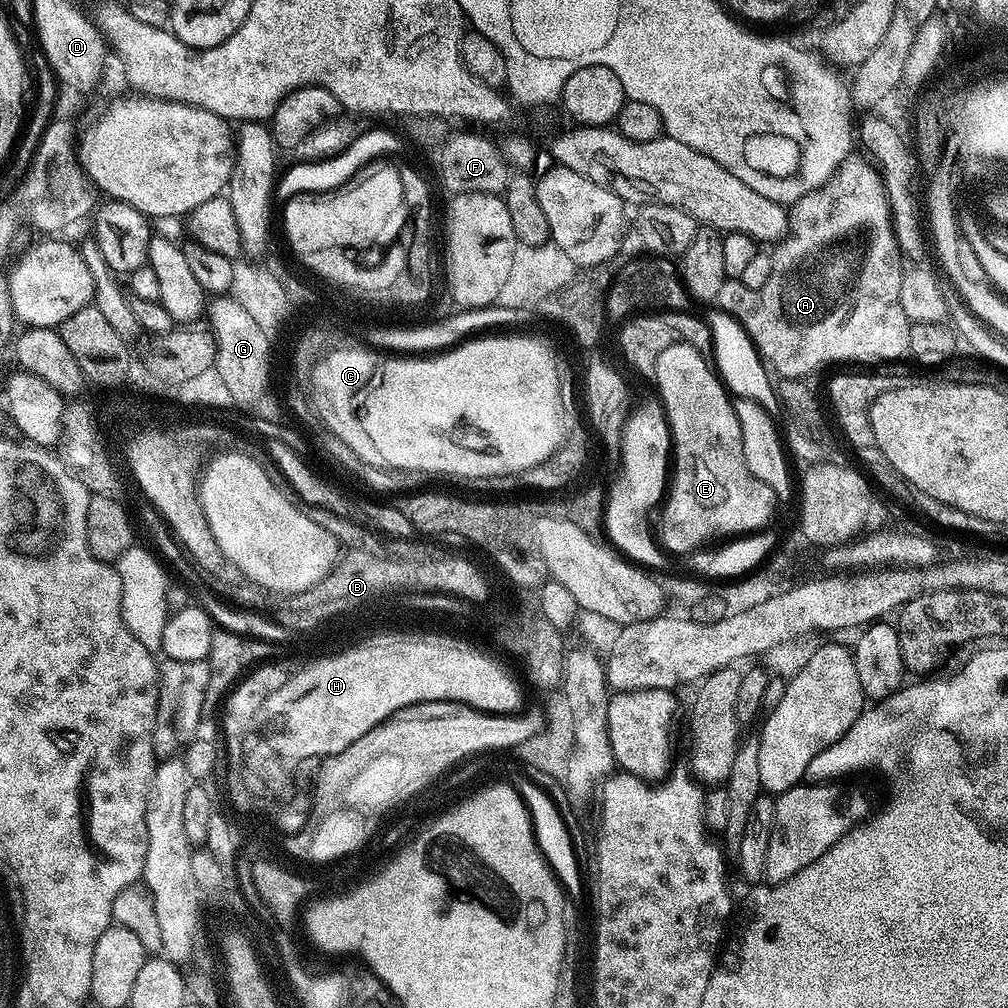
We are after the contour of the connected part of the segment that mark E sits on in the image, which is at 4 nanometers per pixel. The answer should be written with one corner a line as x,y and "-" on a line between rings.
675,344
674,346
666,346
666,350
662,350
662,354
658,354
658,362
654,373
654,381
656,380
656,388
660,391
658,400
664,407
664,413
667,416
668,426
672,434
671,459
674,461
674,467
670,472
670,487
666,492
666,499
663,501
662,507
659,509
660,514
660,532
658,530
658,543
660,548
669,554
676,552
695,553
697,550
703,549
707,540
716,540
719,536
723,538
736,538
741,534
751,534
767,529
768,524
772,520
772,515
776,512
776,492
777,489
766,482
760,481
750,472
746,466
746,460
743,458
743,440
742,430
739,429
738,415
735,414
735,406
733,397
730,395
728,388
724,386
721,378
714,371
713,365
704,361
705,353
701,349
695,348
692,344

